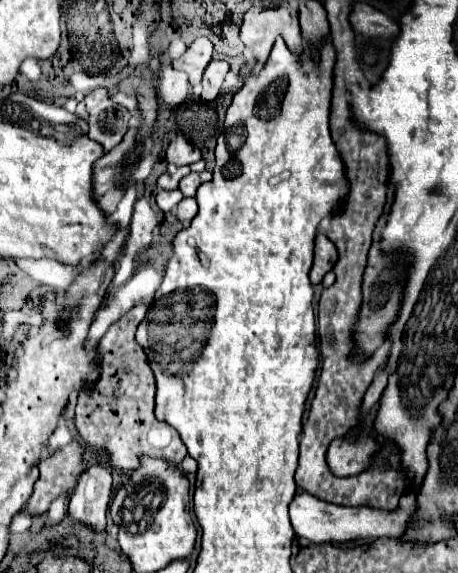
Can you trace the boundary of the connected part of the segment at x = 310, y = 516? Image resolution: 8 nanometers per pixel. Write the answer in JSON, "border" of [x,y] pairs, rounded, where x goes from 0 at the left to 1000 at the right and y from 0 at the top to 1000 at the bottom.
{"border":[[[675,859],[644,862],[644,869],[631,880],[631,901],[640,925],[653,939],[670,939],[683,949],[749,949],[749,946],[771,946],[771,942],[797,942],[797,939],[876,939],[880,928],[889,928],[893,911],[902,908],[910,894],[910,873],[906,862],[884,862],[871,873],[867,890],[832,890],[814,883],[736,883],[697,873],[692,866]]]}

